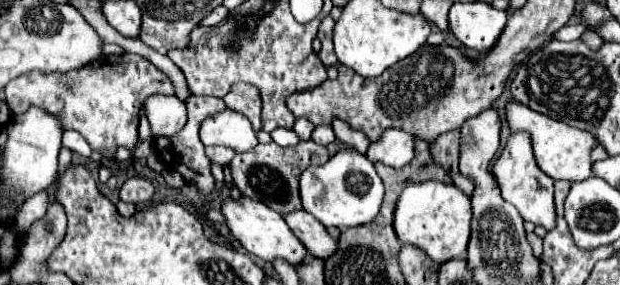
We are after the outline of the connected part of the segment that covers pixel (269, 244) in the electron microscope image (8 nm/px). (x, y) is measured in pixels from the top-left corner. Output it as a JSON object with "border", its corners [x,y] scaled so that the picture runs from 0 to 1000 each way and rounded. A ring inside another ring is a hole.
{"border":[[[389,684],[385,698],[366,691],[356,719],[356,747],[360,747],[363,789],[369,796],[376,832],[385,839],[389,860],[405,895],[415,895],[424,916],[437,916],[444,902],[453,902],[453,909],[463,909],[469,930],[482,930],[495,902],[492,860],[469,818],[469,804],[463,796],[456,754],[444,747],[427,712],[421,712],[415,698],[405,698],[405,691],[395,691],[395,684]]]}

